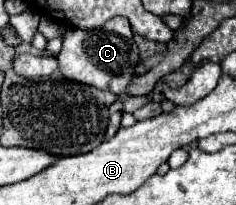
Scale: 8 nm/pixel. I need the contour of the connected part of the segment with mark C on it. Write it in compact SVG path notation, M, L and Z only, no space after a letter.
M113 17L105 27L93 31L81 31L69 27L63 35L63 47L57 55L61 73L77 83L85 83L89 87L97 87L101 91L111 91L113 95L123 97L127 85L133 77L137 77L137 63L141 61L139 49L133 41L133 33L129 21L125 17Z

